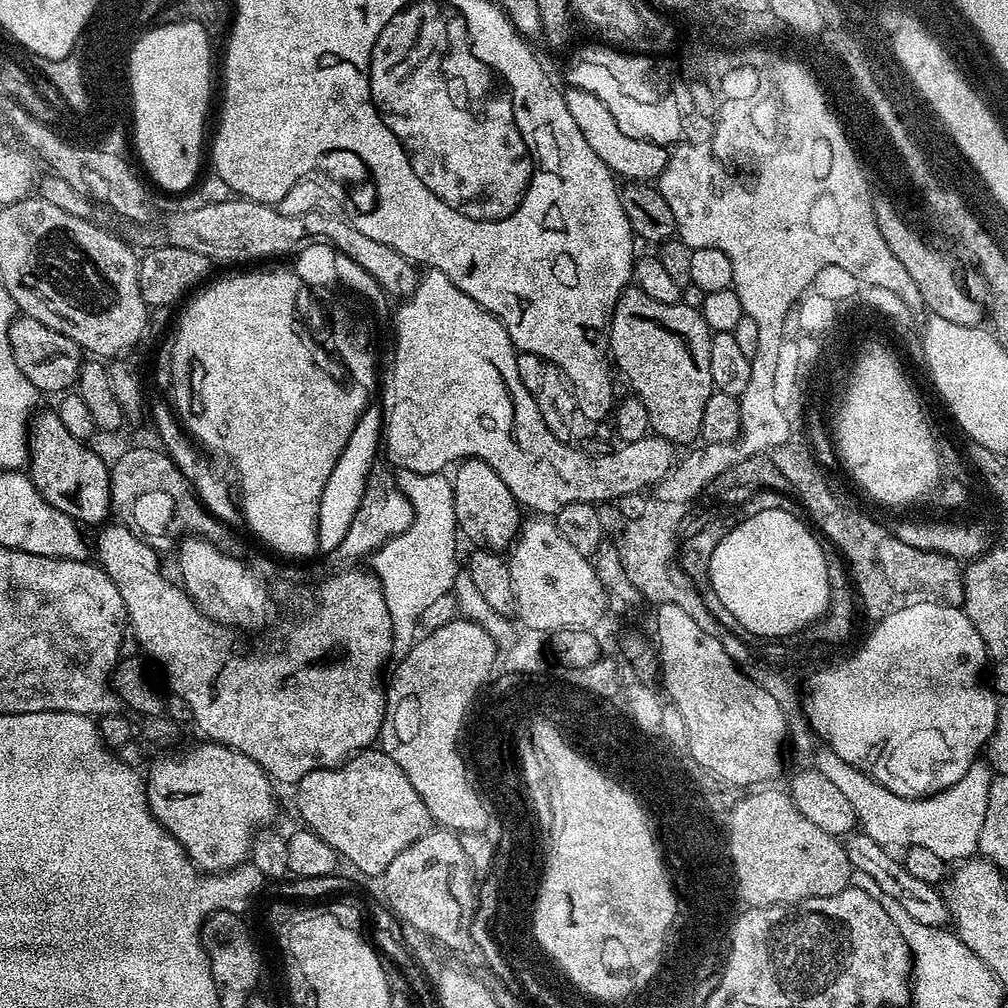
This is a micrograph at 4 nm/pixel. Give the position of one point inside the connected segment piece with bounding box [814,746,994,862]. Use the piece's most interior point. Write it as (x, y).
(949, 823)

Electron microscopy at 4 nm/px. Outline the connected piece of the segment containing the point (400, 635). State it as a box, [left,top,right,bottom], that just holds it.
[371,471,458,661]

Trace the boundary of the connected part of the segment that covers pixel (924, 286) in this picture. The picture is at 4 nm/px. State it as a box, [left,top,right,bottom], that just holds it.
[875,199,986,325]

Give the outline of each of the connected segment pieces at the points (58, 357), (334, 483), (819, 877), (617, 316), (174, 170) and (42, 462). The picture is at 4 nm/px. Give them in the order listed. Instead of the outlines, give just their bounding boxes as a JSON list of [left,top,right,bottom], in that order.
[[8,315,82,394],[316,404,384,556],[732,786,854,908],[608,286,714,446],[130,20,212,192],[26,410,112,525]]

